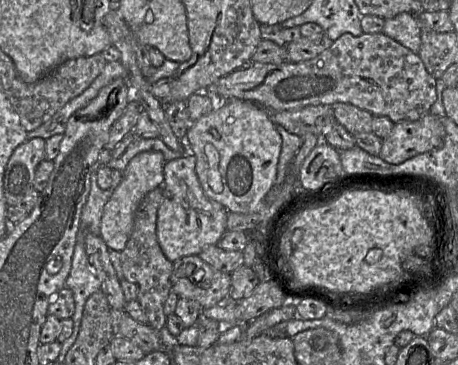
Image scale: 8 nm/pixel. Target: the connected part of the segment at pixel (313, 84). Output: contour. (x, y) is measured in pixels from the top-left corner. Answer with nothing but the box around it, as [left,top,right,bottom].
[206,33,437,124]

